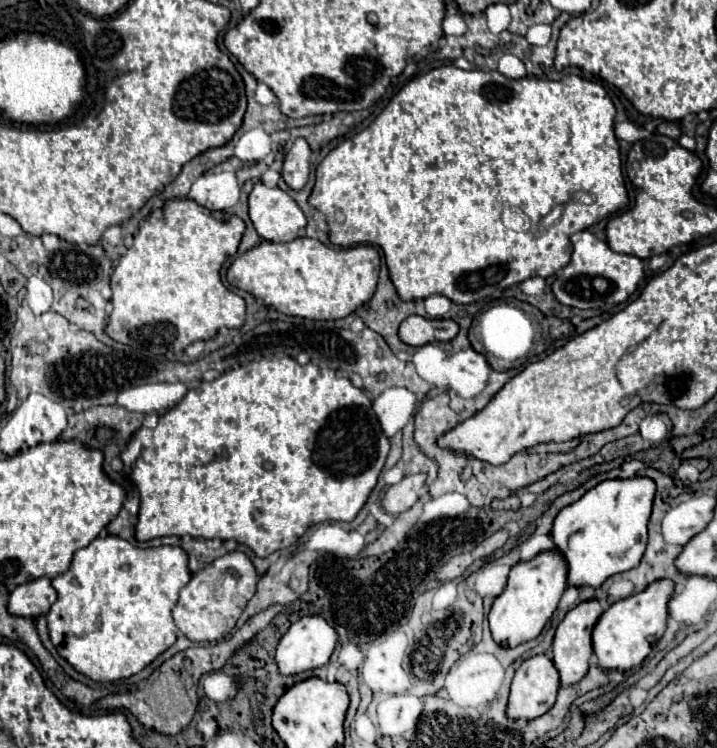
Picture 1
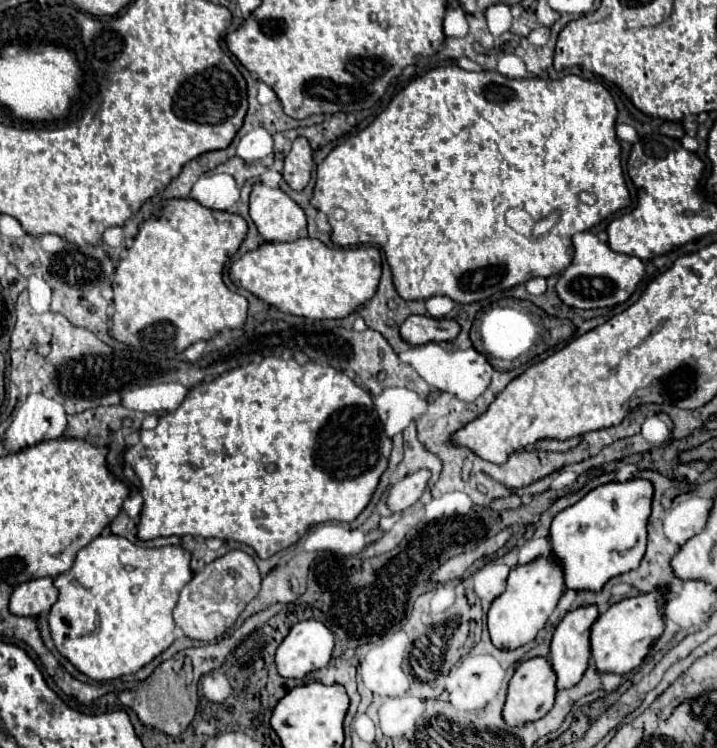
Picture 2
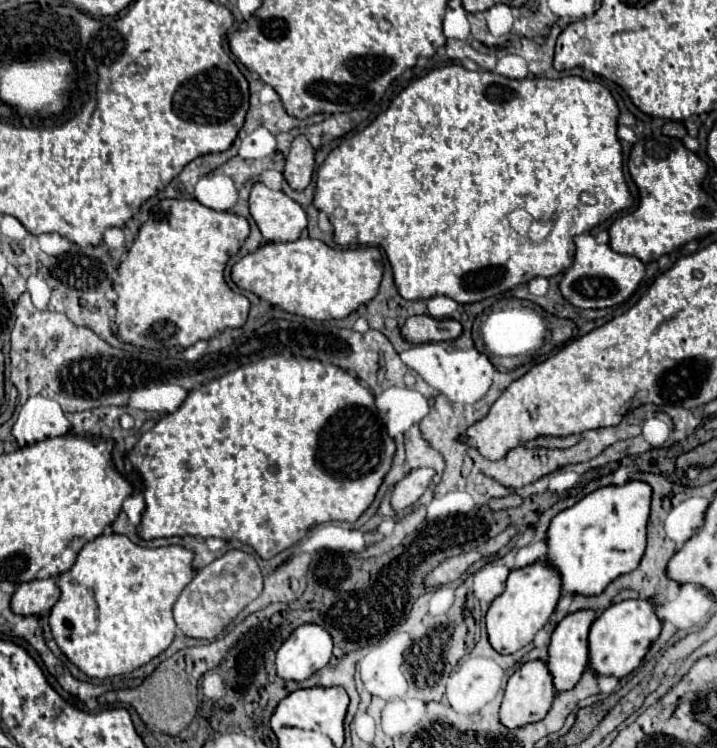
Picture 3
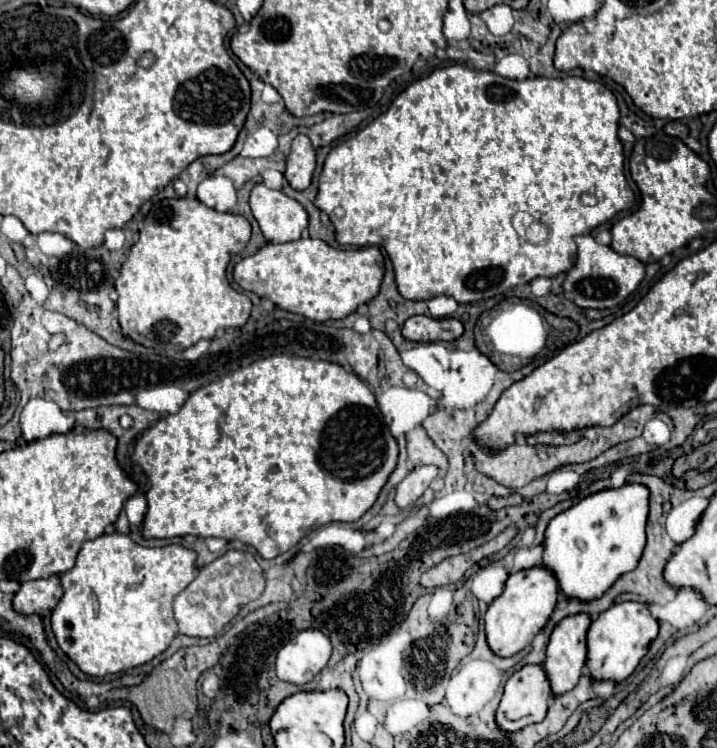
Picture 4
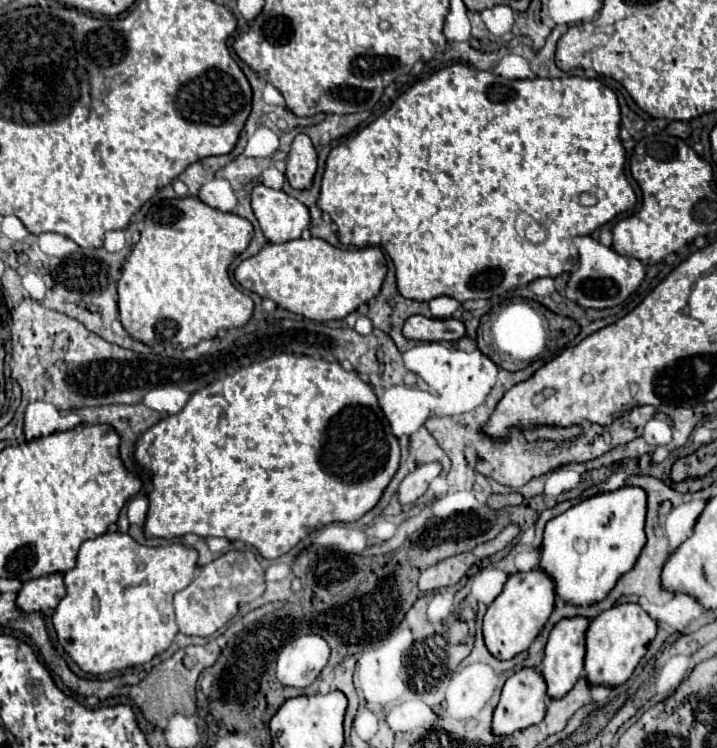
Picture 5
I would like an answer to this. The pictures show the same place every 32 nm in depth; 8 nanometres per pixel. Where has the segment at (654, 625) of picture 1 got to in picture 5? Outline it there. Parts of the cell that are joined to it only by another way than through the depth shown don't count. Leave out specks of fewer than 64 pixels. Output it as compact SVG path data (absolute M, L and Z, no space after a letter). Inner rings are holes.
M616 604L596 616L586 630L584 670L588 686L622 686L646 654L650 640L656 636L656 622L638 604Z

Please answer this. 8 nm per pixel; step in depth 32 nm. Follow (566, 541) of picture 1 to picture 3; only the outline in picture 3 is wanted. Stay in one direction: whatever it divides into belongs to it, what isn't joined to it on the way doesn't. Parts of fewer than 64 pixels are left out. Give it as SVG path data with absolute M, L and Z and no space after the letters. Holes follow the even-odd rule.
M646 482L604 486L556 514L546 532L546 564L560 572L562 590L596 596L620 574L632 572L646 548L646 522L652 490Z

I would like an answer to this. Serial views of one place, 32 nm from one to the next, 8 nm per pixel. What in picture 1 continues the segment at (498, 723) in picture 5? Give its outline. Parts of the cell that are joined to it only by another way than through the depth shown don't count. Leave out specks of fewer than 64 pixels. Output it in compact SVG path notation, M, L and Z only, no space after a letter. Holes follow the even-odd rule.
M532 656L520 664L510 686L506 716L510 720L534 720L548 712L556 702L560 676L554 662L544 656Z

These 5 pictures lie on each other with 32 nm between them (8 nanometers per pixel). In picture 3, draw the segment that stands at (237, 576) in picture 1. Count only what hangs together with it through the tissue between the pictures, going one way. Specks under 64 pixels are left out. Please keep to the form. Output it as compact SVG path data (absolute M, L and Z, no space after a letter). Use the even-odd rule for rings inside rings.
M228 550L224 556L216 558L212 564L204 566L194 580L182 590L174 602L174 620L182 634L190 638L216 638L238 614L240 610L258 598L262 592L262 572L252 554L242 550Z

